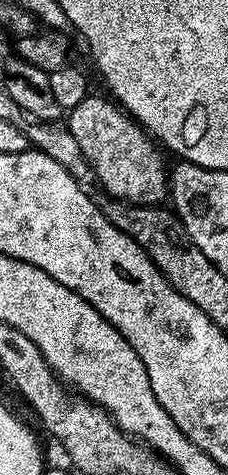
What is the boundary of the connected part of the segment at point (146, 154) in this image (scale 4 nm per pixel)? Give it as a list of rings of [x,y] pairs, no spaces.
[[[88,94],[85,102],[70,109],[68,116],[71,117],[65,120],[65,127],[71,131],[73,138],[77,138],[81,154],[85,154],[85,158],[91,163],[98,187],[129,204],[162,205],[169,196],[169,164],[163,161],[164,153],[160,145],[118,103],[112,102],[106,95],[95,95]]]

